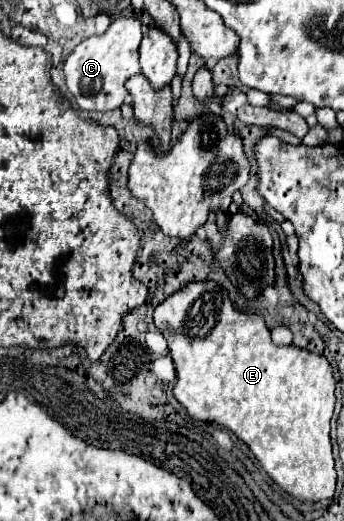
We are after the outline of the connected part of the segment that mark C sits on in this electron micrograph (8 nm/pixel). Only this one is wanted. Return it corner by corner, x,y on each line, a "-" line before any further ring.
135,17
115,19
103,35
95,35
79,43
65,61
65,77
69,95
85,111
111,111
125,103
129,95
125,81
139,73
139,43
141,43
141,21

